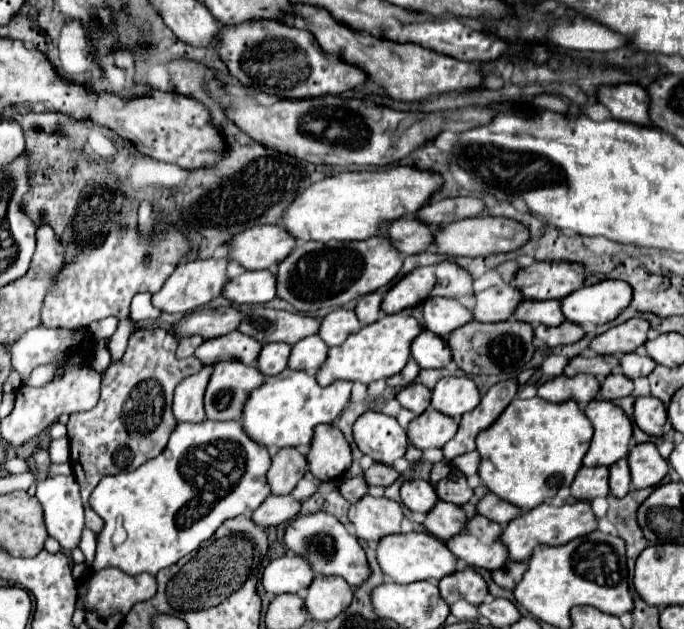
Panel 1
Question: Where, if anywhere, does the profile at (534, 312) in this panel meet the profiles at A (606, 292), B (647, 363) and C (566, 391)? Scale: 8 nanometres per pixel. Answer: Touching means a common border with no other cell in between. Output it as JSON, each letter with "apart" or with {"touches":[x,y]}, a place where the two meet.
{"A":{"touches":[561,310]},"B":"apart","C":"apart"}

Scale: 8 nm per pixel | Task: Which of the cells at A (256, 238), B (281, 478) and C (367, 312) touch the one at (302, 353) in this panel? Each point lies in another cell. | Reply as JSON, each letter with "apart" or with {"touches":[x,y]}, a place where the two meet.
{"A":"apart","B":"apart","C":"apart"}

